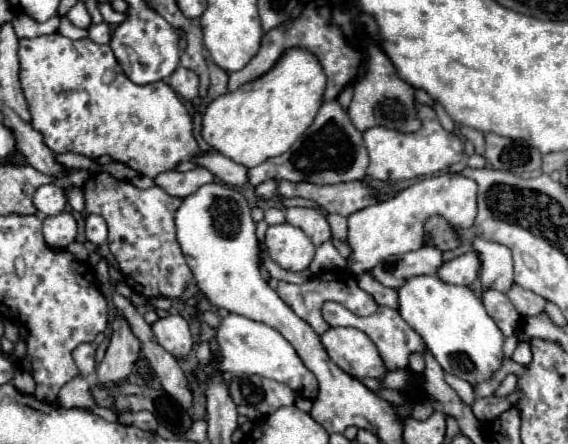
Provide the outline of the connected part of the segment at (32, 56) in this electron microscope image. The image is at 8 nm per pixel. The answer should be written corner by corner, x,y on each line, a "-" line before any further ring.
60,33
42,35
36,39
20,39
20,85
28,101
32,125
44,135
46,145
54,153
74,151
90,159
110,155
112,159
130,165
140,175
156,177
162,171
172,171
180,161
200,155
192,135
192,119
170,89
168,83
156,81
150,85
132,83
118,65
110,45
98,45
90,39
72,41

